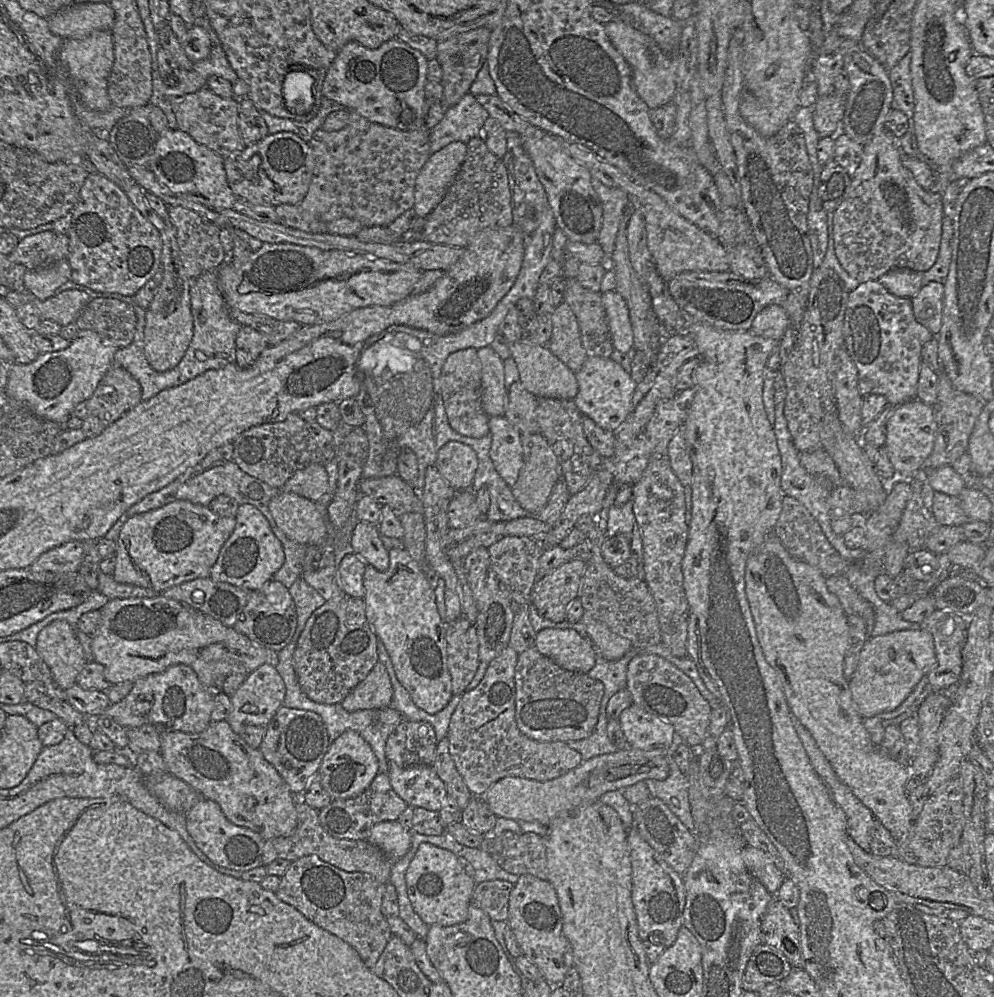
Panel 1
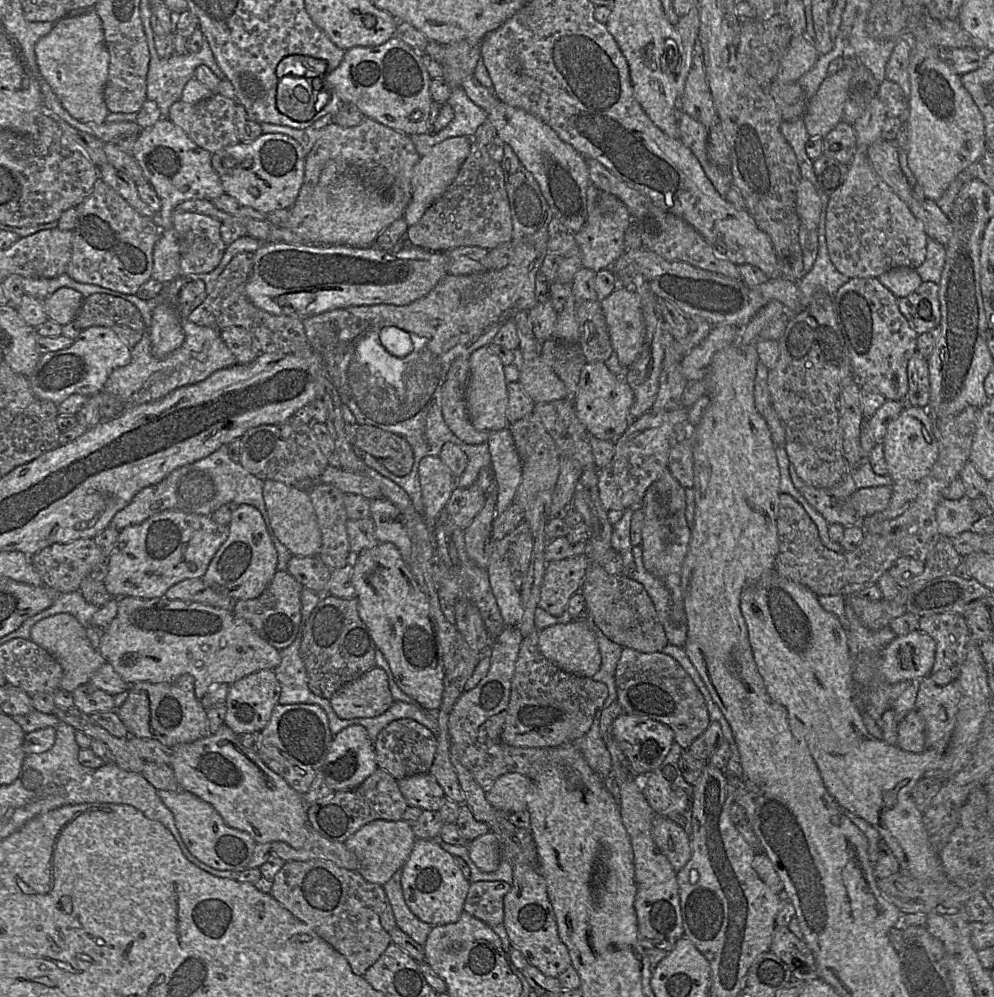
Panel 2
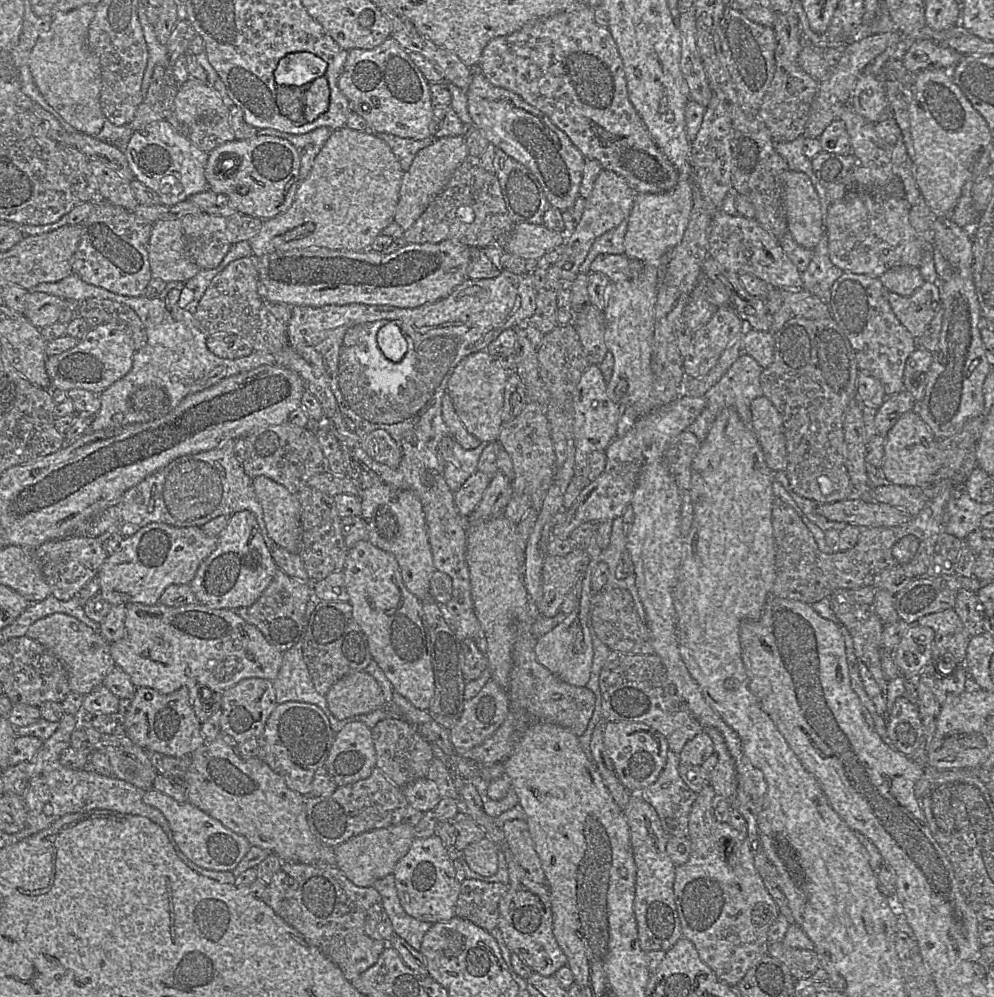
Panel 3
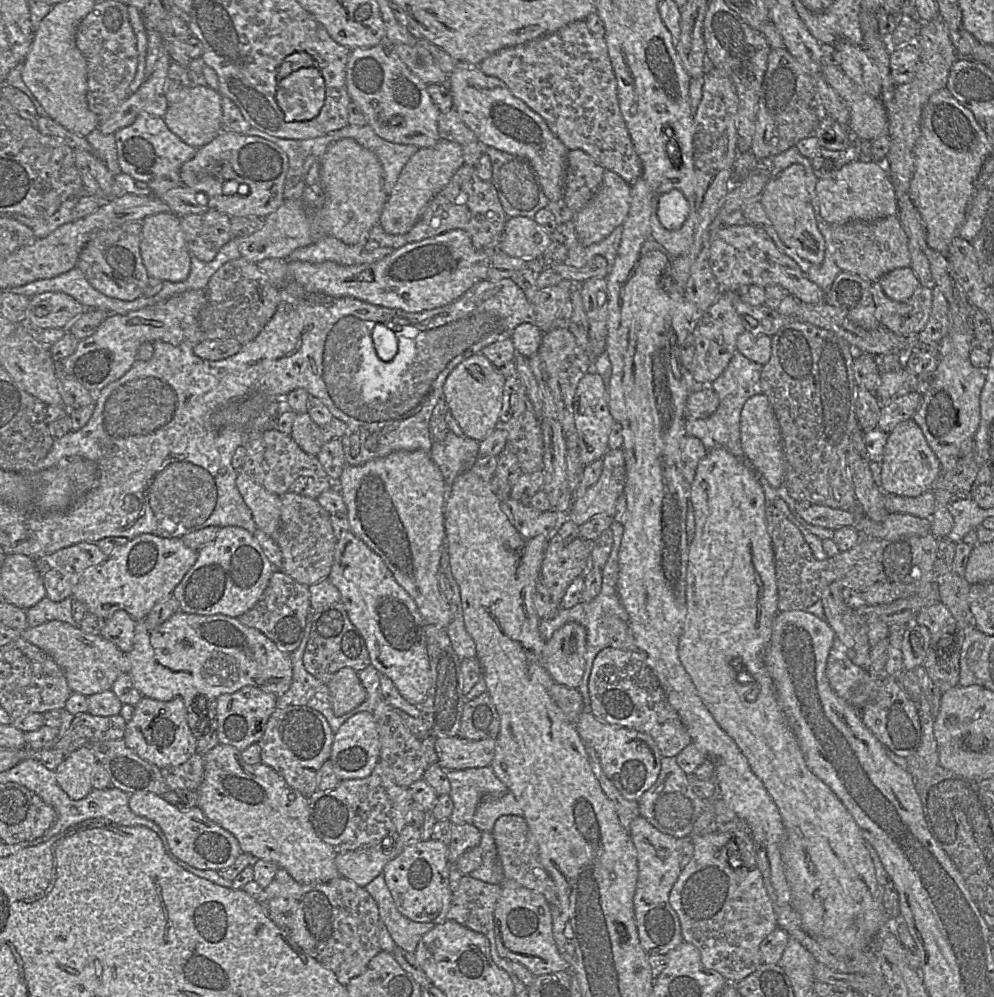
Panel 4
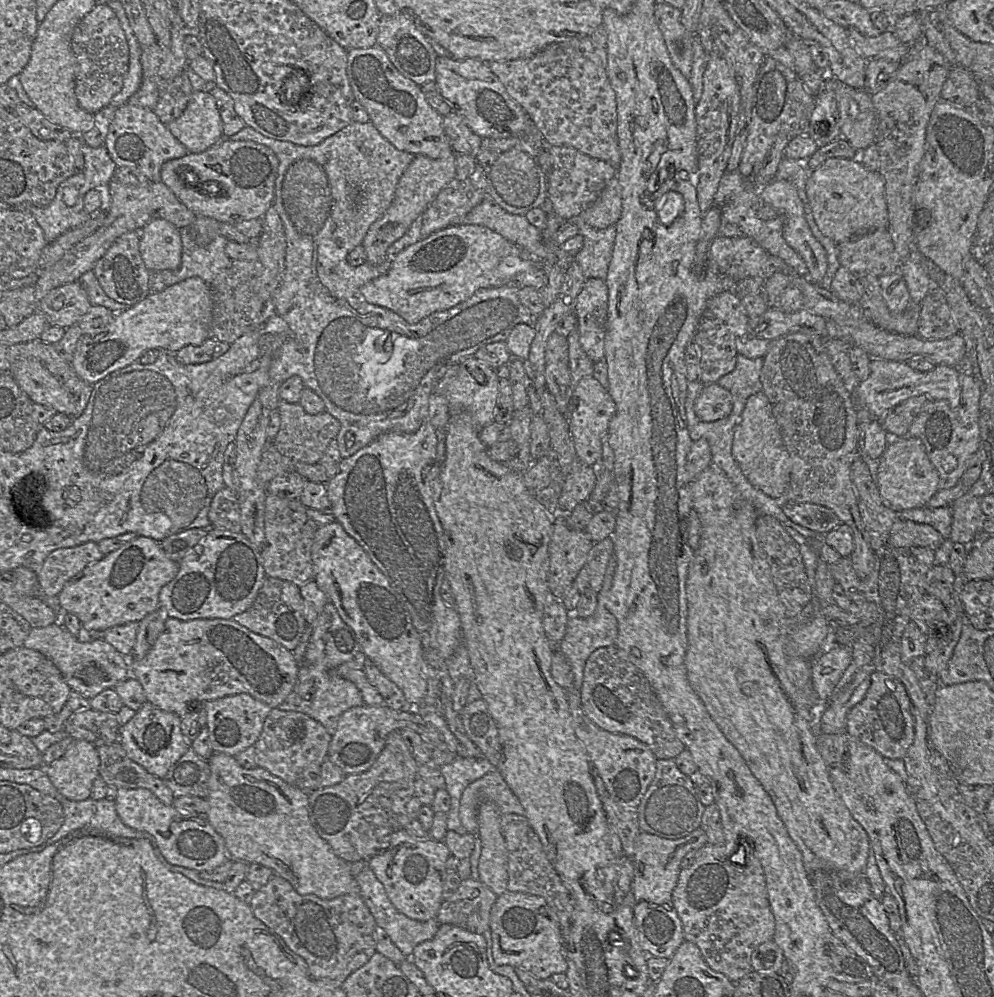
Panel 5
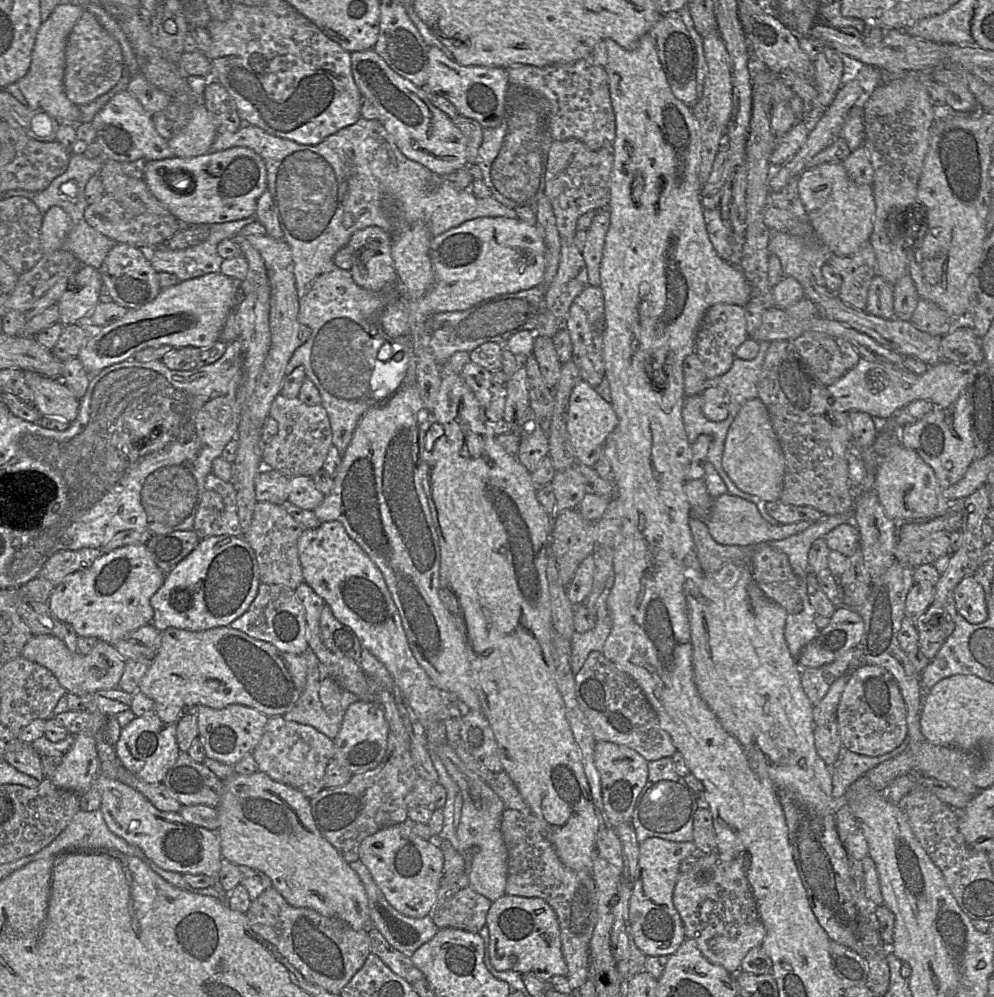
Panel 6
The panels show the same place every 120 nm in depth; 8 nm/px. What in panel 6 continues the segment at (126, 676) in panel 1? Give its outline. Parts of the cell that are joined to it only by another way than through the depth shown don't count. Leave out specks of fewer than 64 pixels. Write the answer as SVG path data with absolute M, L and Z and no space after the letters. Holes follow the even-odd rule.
M230 626L200 632L169 627L161 632L160 648L139 683L139 691L154 701L154 710L166 724L177 724L192 707L204 705L223 709L231 704L247 706L267 717L290 712L304 691L307 665L302 655L279 651L274 645L257 640Z

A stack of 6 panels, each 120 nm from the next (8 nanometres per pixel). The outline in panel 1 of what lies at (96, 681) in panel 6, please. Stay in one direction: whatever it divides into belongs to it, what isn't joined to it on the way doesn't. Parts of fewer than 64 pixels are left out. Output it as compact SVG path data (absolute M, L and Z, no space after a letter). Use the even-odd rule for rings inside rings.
M55 620L44 627L38 634L35 649L49 667L53 681L64 690L76 684L78 674L90 660L77 638L77 630L65 620Z

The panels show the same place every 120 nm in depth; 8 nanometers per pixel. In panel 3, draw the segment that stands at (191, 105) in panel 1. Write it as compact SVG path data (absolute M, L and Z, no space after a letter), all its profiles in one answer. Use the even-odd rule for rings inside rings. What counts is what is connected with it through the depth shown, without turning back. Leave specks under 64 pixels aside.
M226 105L225 112L214 112L191 124L179 121L173 109L167 112L164 120L167 120L179 134L185 136L199 149L209 153L215 147L235 140L229 116L229 106Z

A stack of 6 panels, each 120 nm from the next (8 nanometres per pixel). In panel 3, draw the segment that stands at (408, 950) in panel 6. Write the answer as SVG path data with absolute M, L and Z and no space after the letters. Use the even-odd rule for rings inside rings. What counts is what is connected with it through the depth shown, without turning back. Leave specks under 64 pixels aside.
M393 873L375 881L372 887L381 896L383 909L391 921L394 935L419 951L424 935L433 924L419 921L403 910L397 895Z

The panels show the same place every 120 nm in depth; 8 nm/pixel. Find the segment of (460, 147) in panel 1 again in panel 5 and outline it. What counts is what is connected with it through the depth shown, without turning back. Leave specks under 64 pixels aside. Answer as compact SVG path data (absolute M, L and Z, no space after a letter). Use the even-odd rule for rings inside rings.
M455 153L442 159L415 155L414 160L406 168L398 182L390 207L370 226L362 241L361 245L364 247L367 257L365 263L380 265L387 259L391 259L388 258L387 252L389 246L407 232L411 224L422 216L438 193L455 178L455 159Z

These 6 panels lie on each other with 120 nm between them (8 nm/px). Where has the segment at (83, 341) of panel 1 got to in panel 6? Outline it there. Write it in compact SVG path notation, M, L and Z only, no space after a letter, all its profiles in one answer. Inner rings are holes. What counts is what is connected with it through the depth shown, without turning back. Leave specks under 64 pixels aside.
M209 273L162 289L151 302L129 309L119 320L94 329L81 348L78 359L89 375L129 359L145 348L171 346L208 348L217 340L229 314L240 298L240 283L222 273Z

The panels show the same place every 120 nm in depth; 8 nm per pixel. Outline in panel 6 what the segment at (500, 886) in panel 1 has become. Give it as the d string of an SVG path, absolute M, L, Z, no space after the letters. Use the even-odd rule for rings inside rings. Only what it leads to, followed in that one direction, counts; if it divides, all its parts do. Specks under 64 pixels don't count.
M468 886L459 889L450 901L431 914L431 918L439 929L454 928L479 933L486 925L491 904L491 901Z

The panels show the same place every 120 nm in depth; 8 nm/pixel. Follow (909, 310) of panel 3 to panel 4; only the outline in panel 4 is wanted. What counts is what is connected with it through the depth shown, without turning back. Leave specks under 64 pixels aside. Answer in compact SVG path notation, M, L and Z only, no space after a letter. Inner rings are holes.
M872 282L875 317L881 326L896 335L917 336L926 326L932 308L932 288L920 286L905 302L888 298L879 282Z

